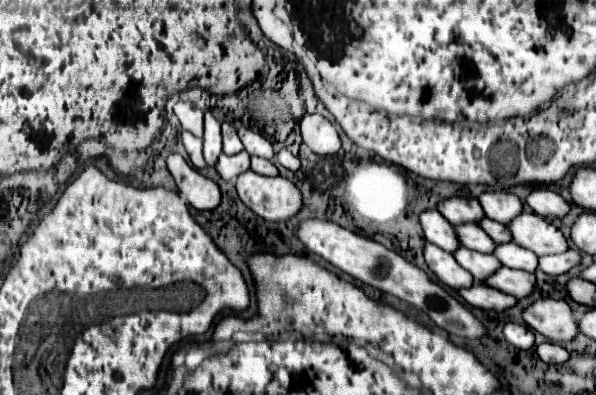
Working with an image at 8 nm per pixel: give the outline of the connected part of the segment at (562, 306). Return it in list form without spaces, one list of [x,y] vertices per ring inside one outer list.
[[[538,298],[522,310],[524,322],[552,342],[568,342],[578,334],[576,320],[564,300]]]

